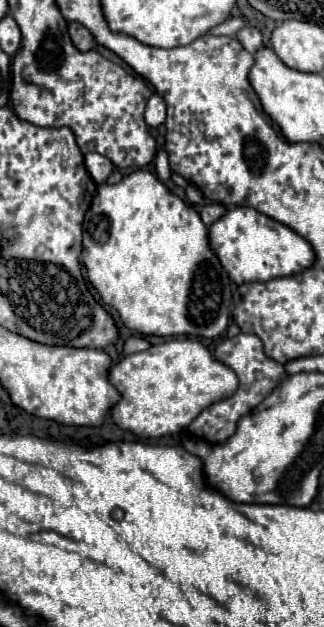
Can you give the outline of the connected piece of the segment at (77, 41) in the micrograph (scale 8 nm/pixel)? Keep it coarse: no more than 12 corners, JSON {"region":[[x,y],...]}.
{"region":[[79,22],[69,24],[73,44],[81,52],[95,46],[93,34]]}

